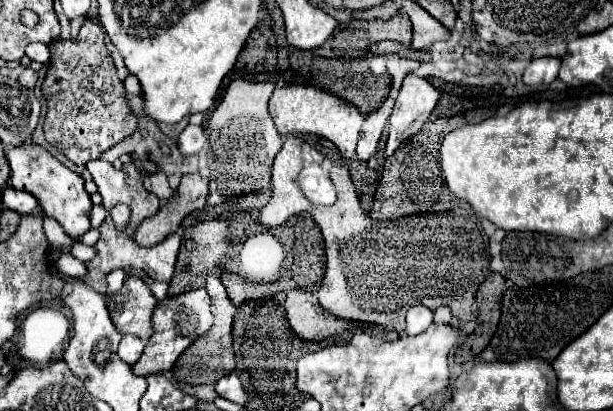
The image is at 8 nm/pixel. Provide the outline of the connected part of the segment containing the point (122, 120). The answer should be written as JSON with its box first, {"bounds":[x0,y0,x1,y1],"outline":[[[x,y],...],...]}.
{"bounds":[42,19,138,167],"outline":[[[86,19],[78,37],[80,39],[56,41],[50,45],[52,57],[42,83],[42,93],[48,103],[44,119],[46,141],[70,161],[84,167],[88,161],[98,159],[106,149],[132,135],[138,117],[128,105],[126,89],[118,79],[114,59],[104,45],[104,29]]]}

